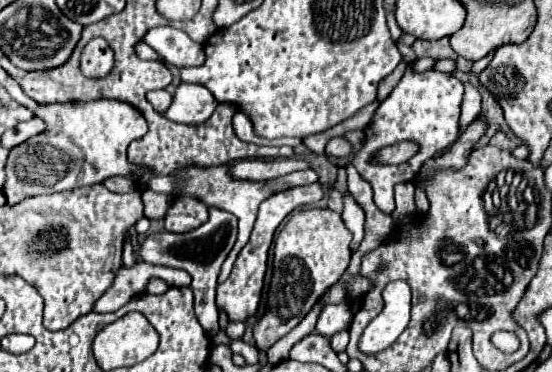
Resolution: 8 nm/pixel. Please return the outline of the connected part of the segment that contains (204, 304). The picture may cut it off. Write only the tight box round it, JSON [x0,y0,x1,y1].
[135,207,237,337]

